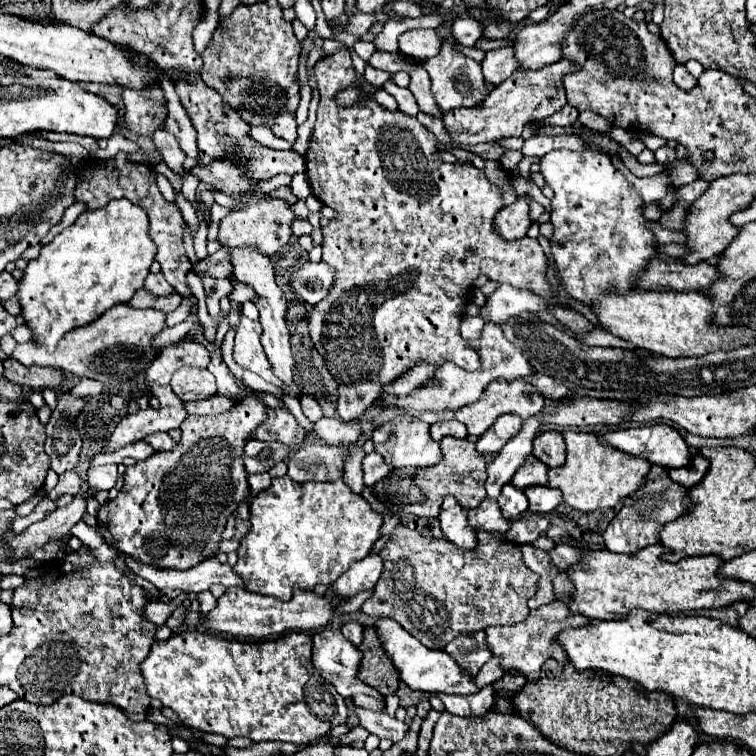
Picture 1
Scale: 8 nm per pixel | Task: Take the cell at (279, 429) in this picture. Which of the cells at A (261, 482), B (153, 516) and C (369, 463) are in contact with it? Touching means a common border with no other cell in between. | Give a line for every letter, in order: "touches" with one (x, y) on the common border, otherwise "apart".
A: apart
B: touches (260, 423)
C: apart

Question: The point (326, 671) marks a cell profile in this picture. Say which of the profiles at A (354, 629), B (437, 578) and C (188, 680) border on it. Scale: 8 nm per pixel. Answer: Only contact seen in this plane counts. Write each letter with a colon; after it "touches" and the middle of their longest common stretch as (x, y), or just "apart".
A: touches (347, 638)
B: apart
C: touches (319, 672)

